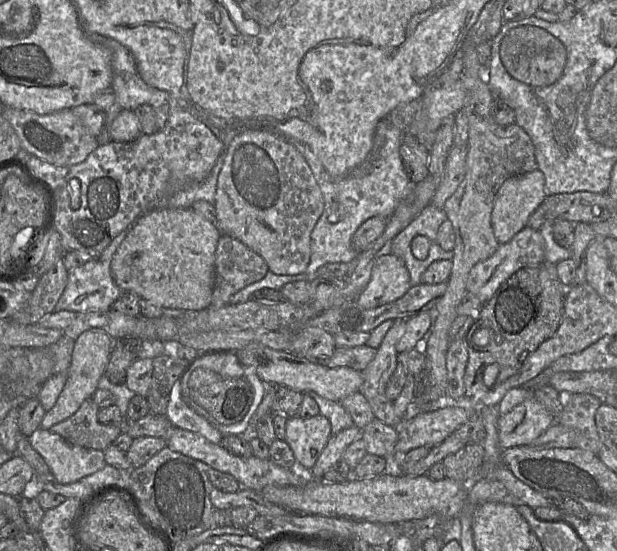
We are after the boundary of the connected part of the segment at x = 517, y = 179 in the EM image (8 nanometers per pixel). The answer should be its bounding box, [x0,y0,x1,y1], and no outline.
[491,169,546,244]

